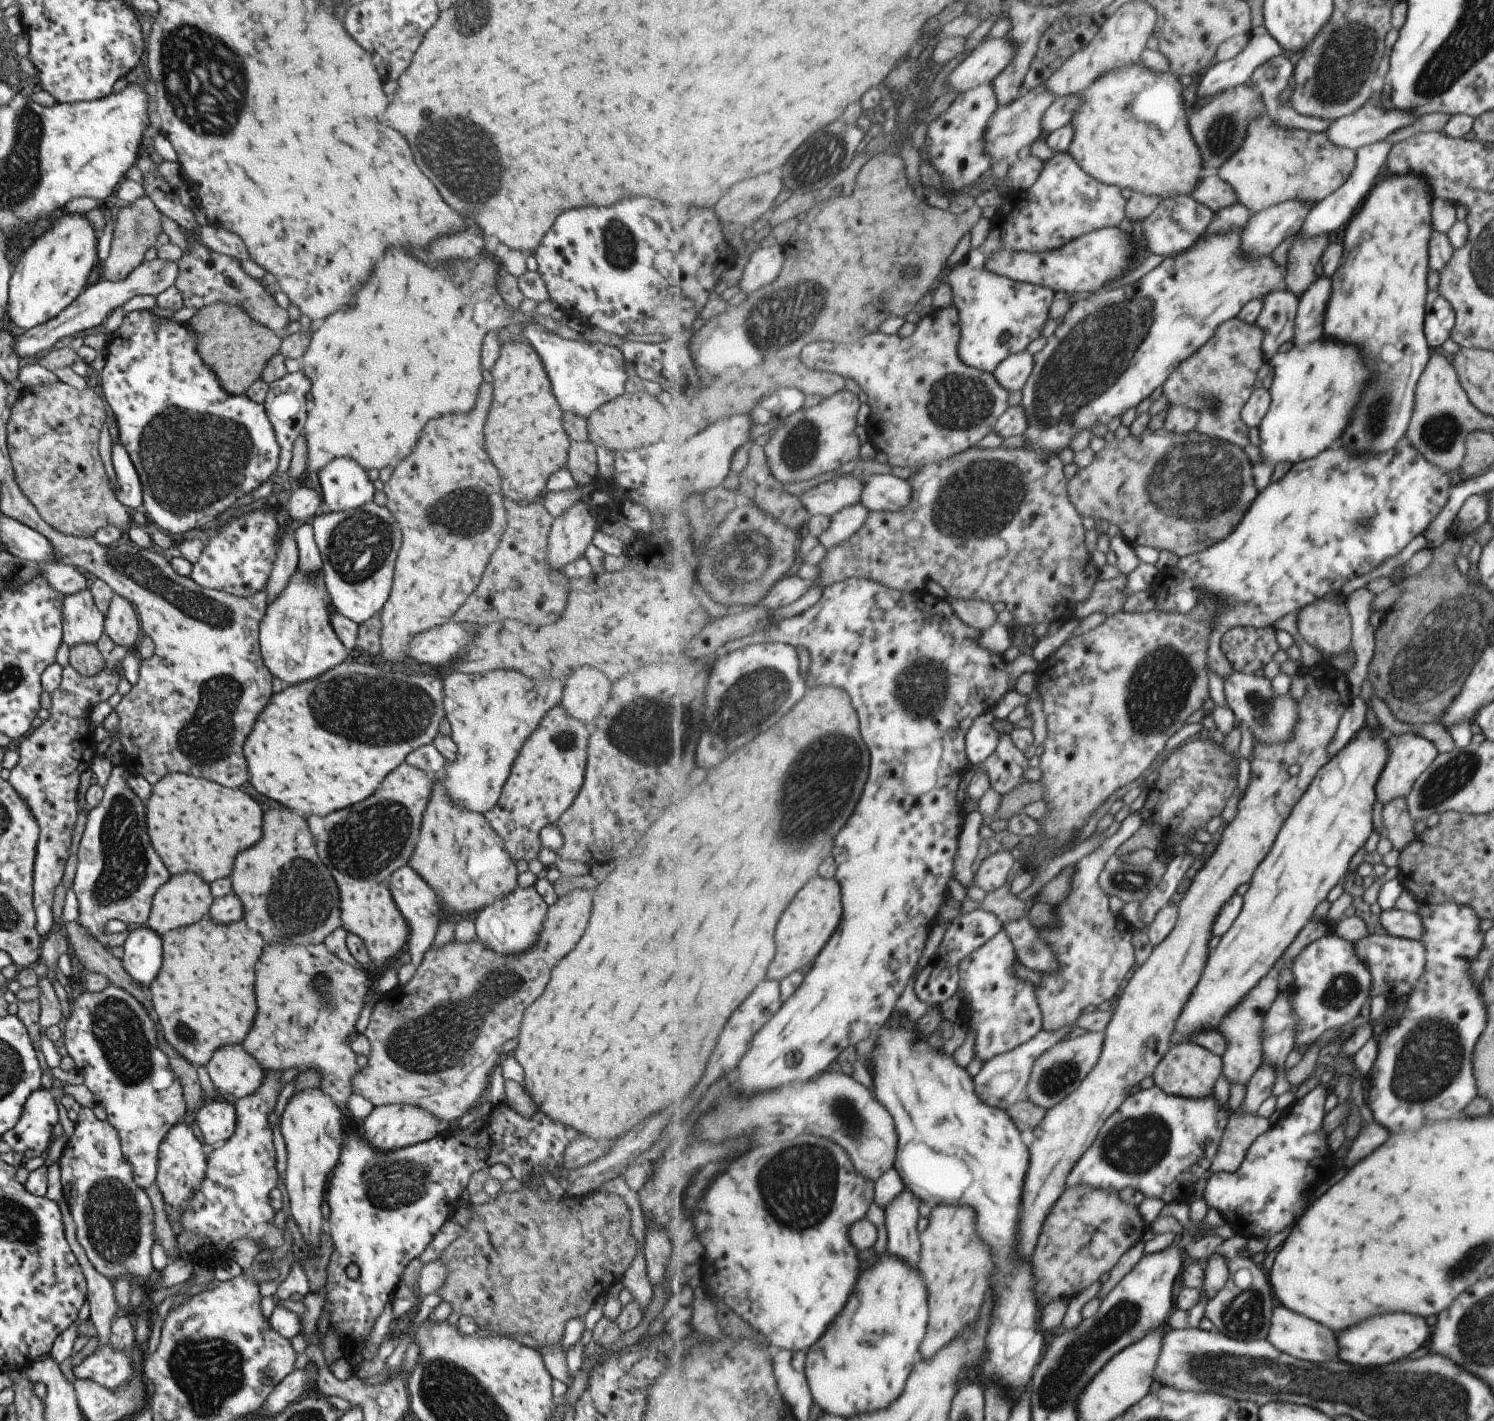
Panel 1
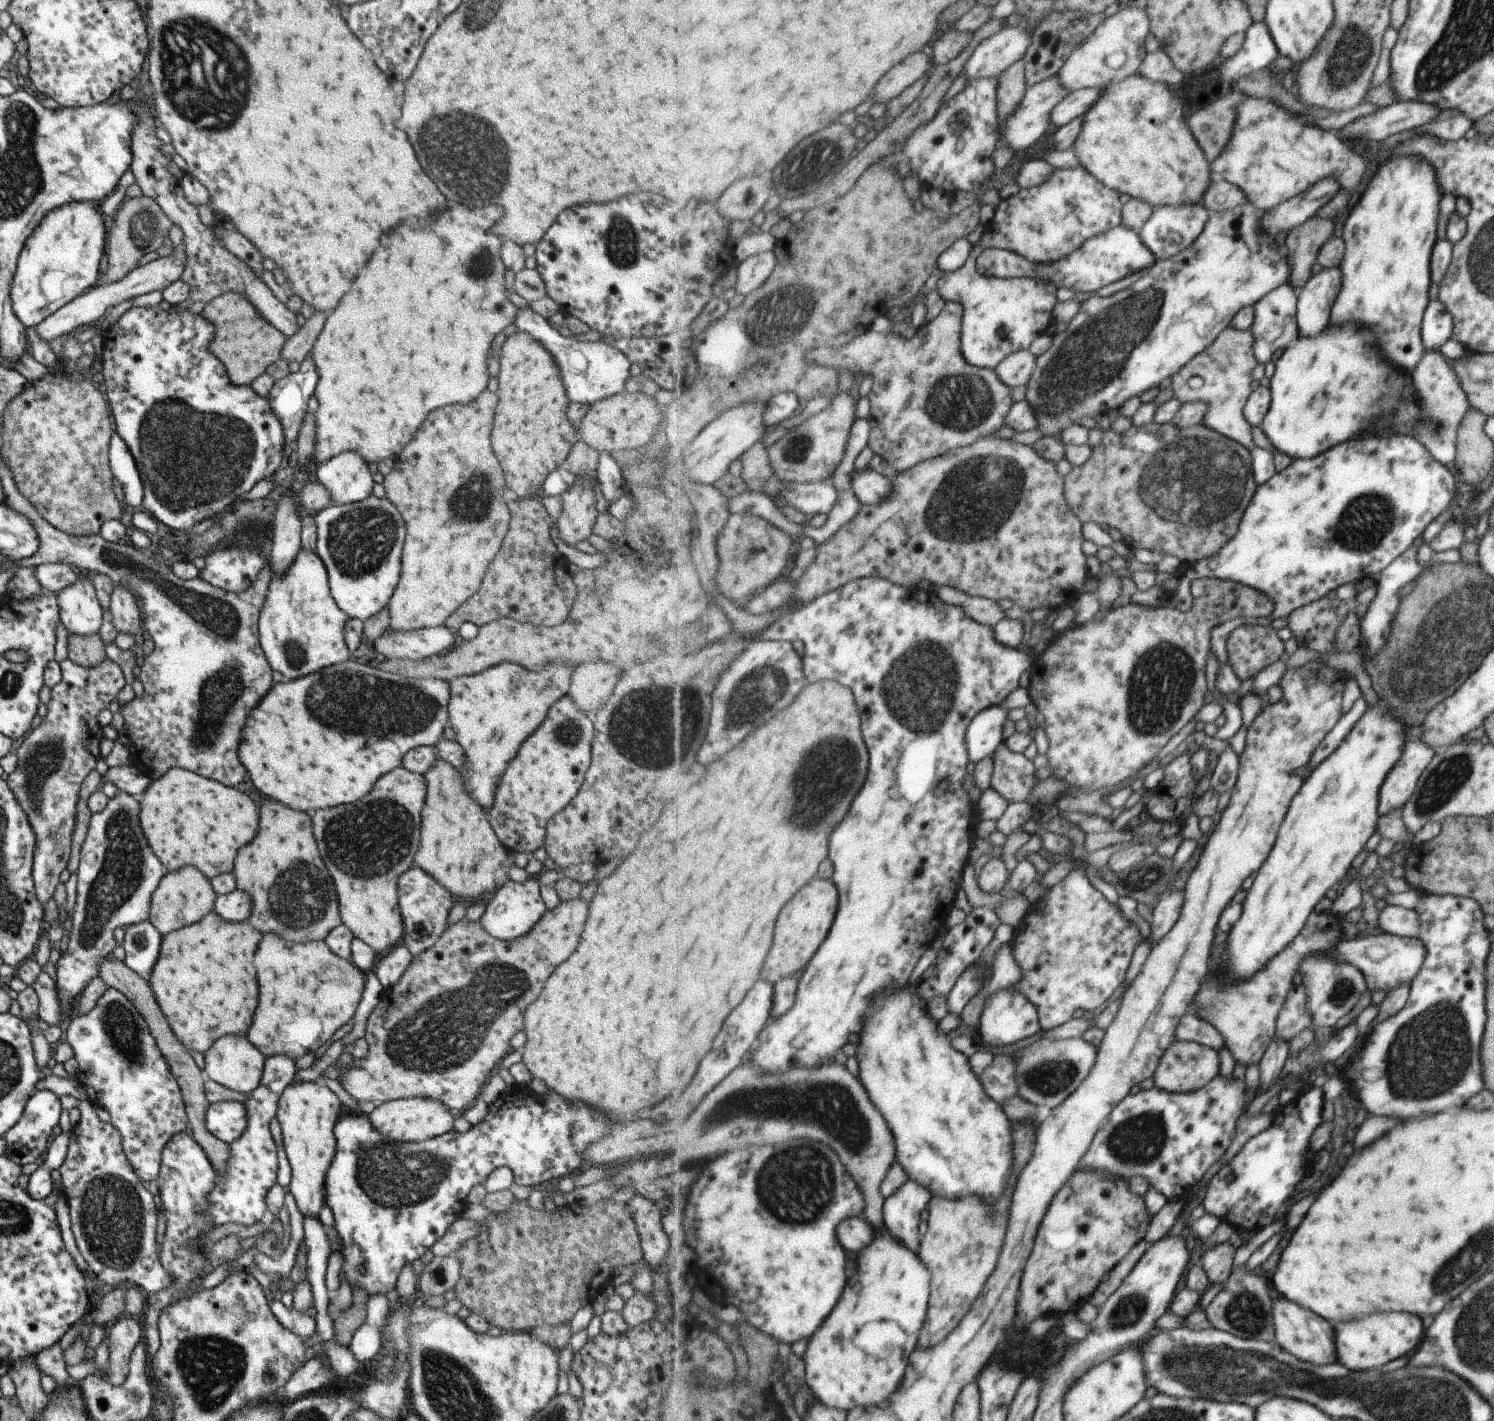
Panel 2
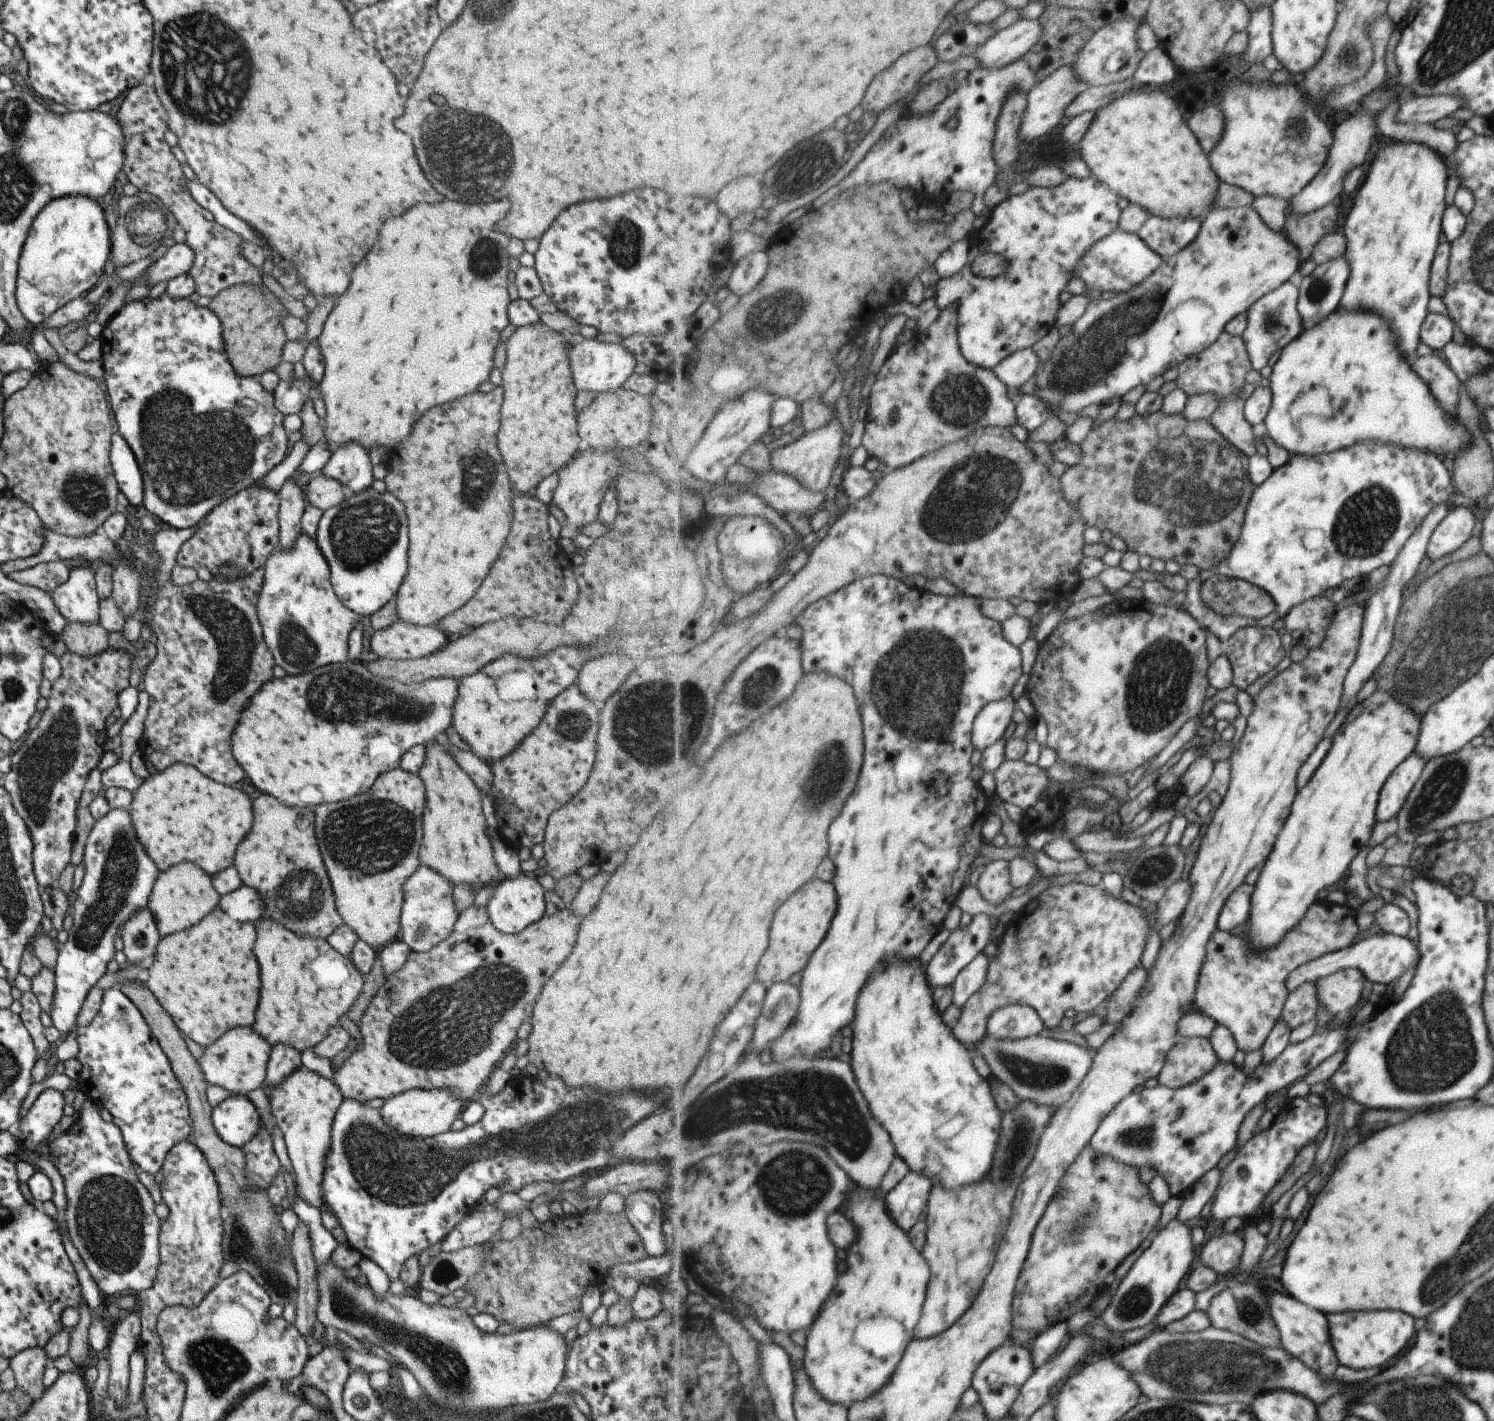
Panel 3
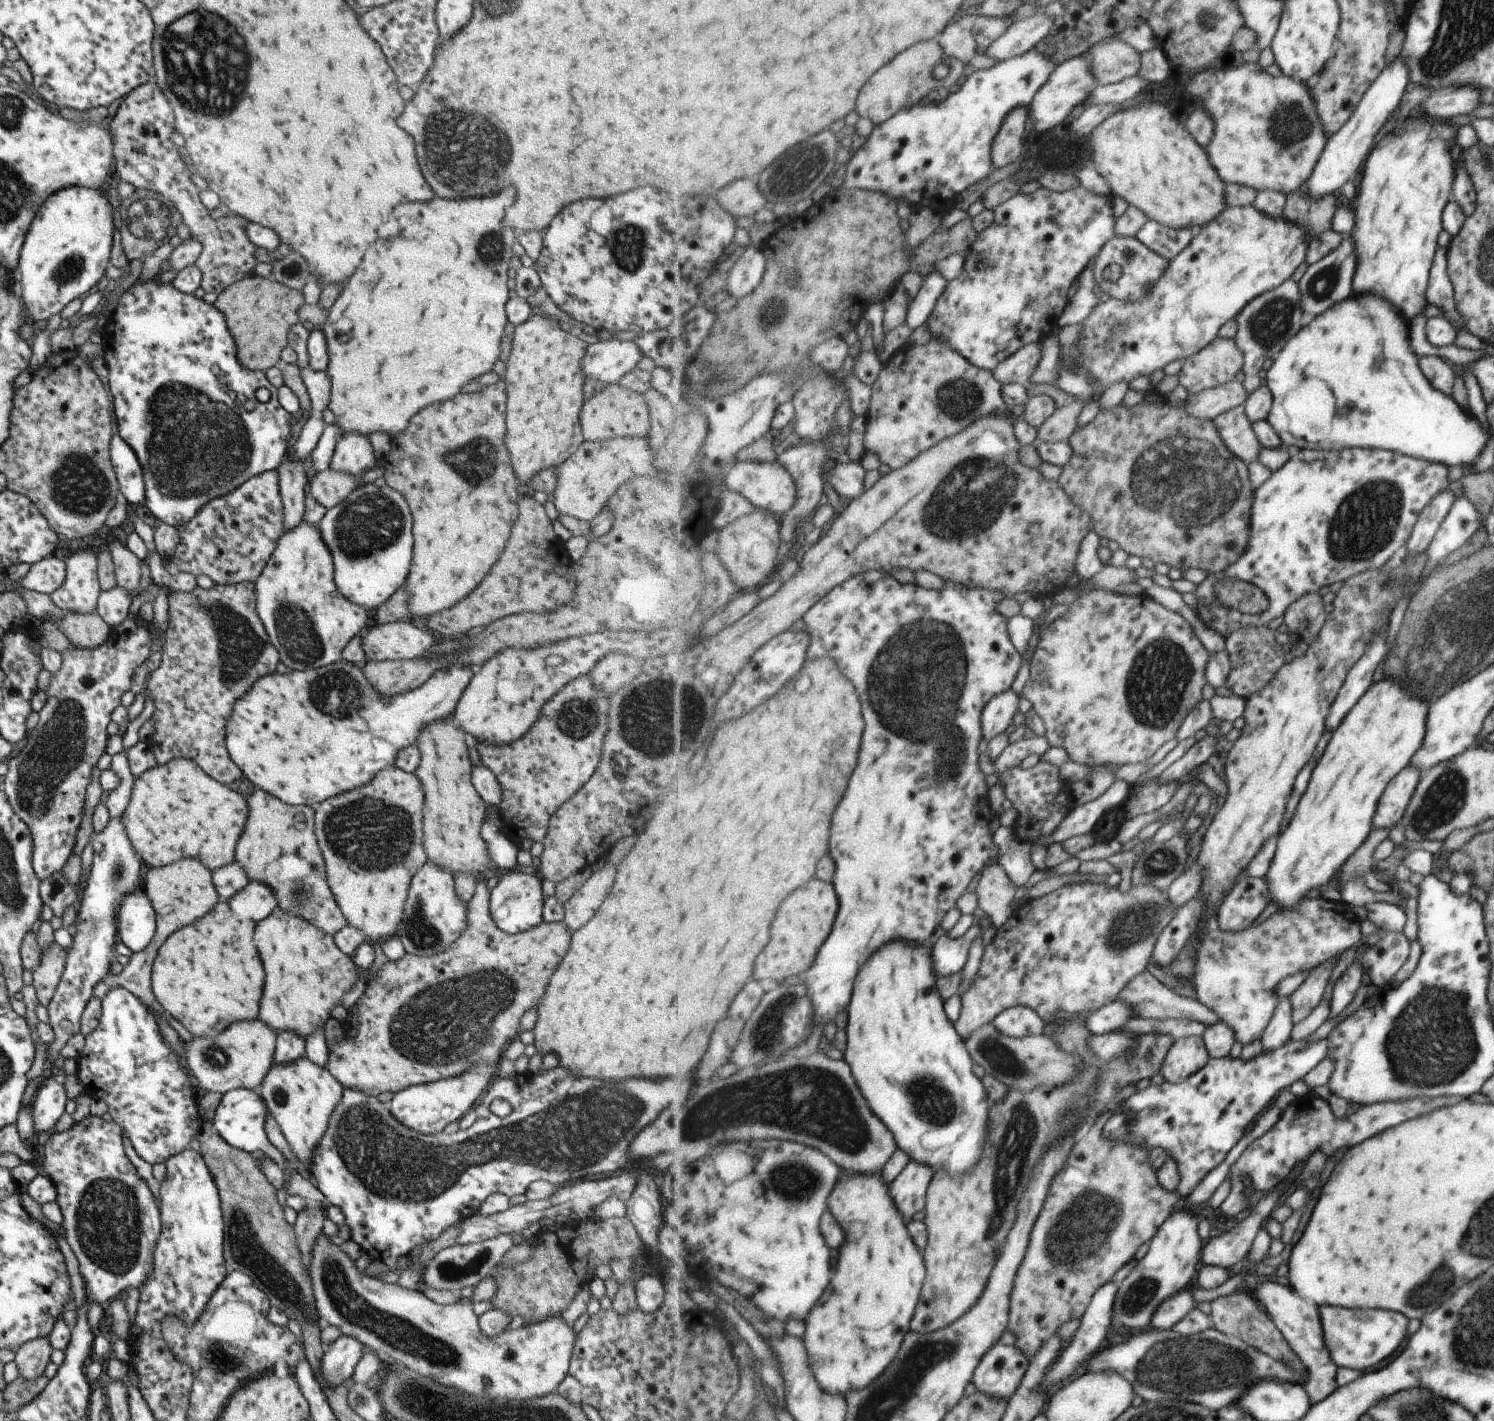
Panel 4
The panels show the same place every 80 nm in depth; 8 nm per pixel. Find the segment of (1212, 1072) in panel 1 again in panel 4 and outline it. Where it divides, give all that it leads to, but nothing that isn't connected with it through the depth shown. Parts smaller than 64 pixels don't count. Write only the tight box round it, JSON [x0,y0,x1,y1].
[1162,1037,1212,1083]

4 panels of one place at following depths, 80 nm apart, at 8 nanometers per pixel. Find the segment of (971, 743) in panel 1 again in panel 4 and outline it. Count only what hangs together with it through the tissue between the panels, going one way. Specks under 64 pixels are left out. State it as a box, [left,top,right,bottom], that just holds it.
[981,690,1021,742]

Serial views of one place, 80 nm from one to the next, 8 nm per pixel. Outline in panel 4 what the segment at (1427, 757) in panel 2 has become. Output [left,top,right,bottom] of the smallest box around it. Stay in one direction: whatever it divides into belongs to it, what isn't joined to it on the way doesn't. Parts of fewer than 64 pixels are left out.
[1373,764,1420,830]

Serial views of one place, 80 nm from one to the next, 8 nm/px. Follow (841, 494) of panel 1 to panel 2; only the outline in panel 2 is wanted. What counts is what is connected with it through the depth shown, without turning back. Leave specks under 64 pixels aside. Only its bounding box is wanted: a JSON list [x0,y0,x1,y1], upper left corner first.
[782,482,839,515]

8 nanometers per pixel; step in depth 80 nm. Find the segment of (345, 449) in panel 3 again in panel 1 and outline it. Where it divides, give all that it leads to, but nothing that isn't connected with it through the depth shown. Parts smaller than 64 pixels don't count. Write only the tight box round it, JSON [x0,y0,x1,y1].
[317,458,374,512]

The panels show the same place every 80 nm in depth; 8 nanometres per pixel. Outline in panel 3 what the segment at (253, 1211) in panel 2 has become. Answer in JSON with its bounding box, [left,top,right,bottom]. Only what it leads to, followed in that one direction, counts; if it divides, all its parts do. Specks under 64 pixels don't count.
[239,1044,300,1190]

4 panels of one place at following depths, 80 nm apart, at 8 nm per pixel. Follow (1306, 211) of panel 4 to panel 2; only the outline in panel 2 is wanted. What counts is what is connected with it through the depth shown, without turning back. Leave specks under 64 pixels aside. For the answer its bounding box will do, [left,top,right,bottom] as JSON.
[1286,218,1337,291]

